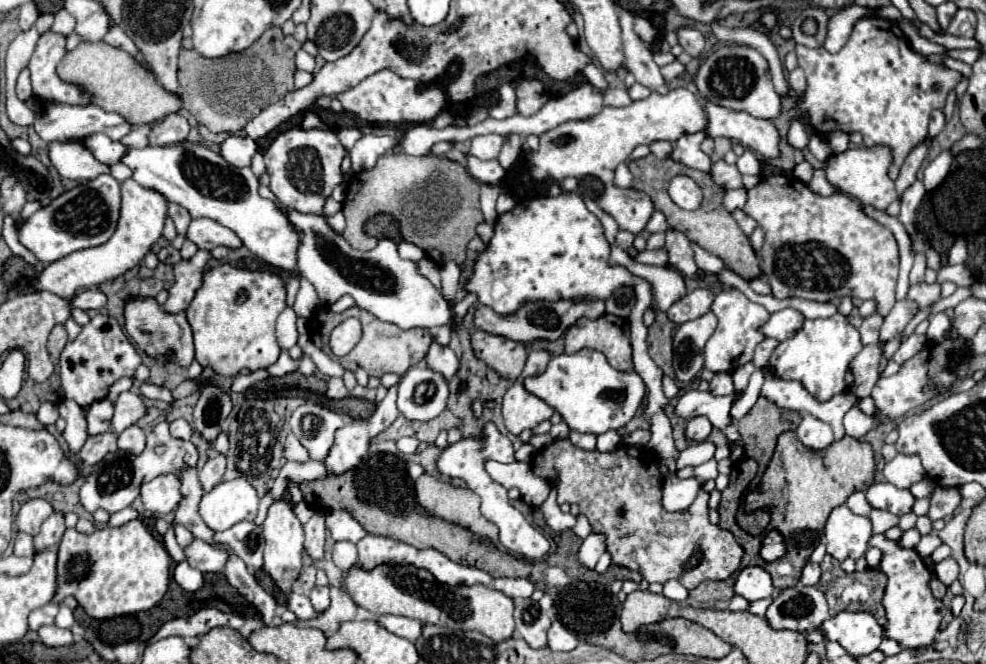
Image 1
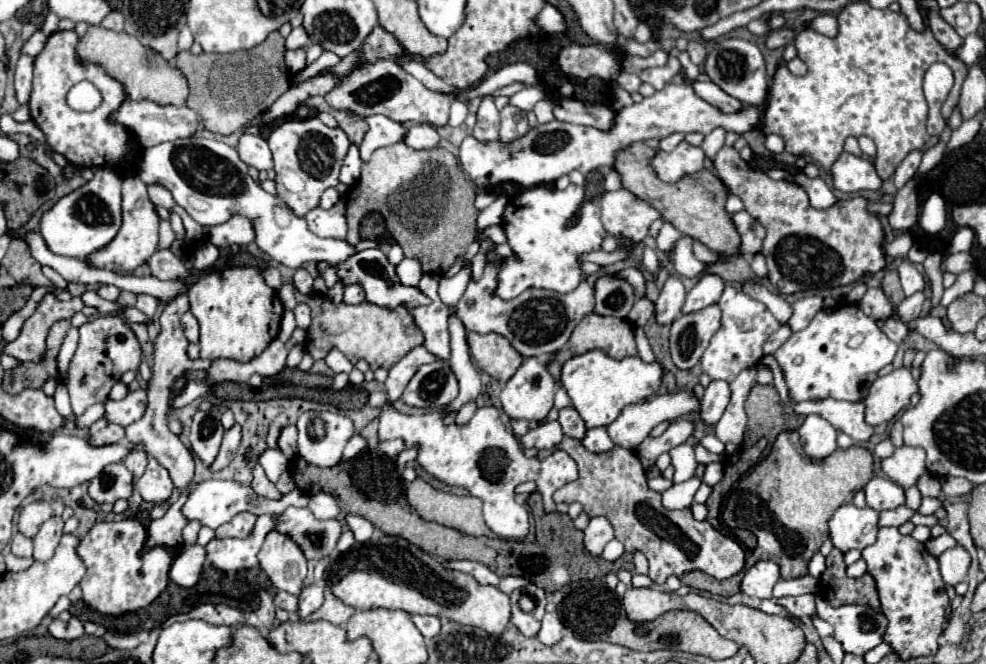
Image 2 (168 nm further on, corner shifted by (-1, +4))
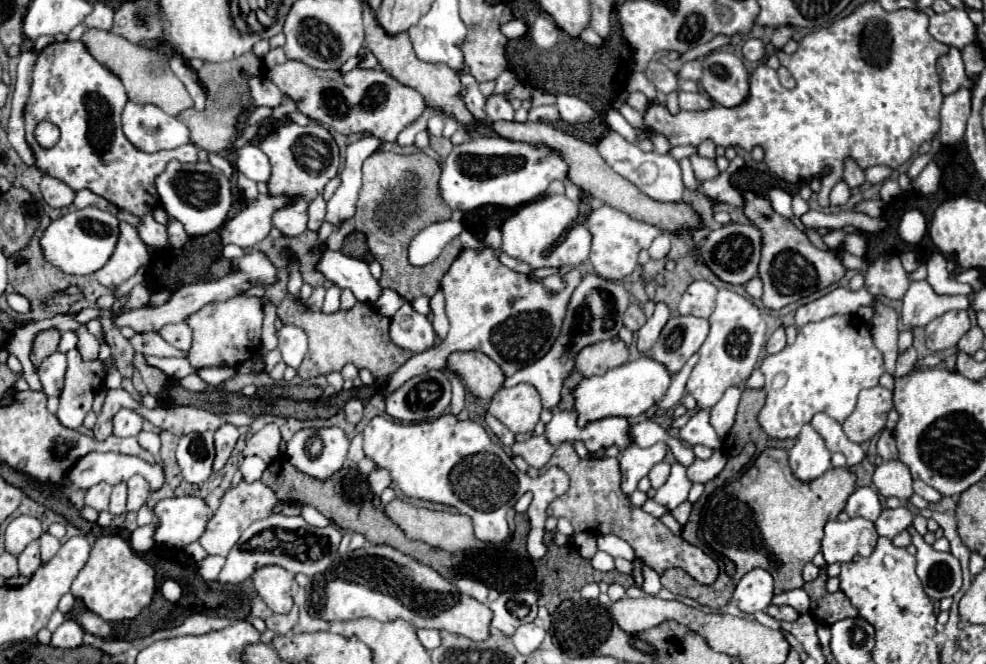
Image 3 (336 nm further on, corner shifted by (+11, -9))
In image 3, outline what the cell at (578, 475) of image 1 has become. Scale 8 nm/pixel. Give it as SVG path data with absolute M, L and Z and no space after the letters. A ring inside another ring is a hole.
M562 443L554 451L548 465L562 467L570 477L570 489L562 497L550 503L548 515L566 517L572 523L576 533L596 531L596 535L616 535L624 539L634 549L634 555L636 555L634 559L636 575L632 577L638 587L642 587L644 583L644 577L642 577L644 567L654 569L658 575L662 575L666 569L678 567L678 569L684 569L692 579L696 579L702 585L712 585L718 579L720 569L718 569L718 563L710 555L706 555L700 547L684 541L682 537L676 537L660 519L648 515L646 511L630 503L630 499L620 489L622 475L620 475L620 465L616 457L608 457L600 461L580 459L572 443Z

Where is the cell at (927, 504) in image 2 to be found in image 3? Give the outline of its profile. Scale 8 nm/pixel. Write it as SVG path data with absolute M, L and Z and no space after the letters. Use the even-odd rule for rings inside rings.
M910 525L908 533L912 535L912 545L916 551L916 573L924 585L926 595L932 601L940 601L944 597L952 597L962 587L962 571L960 561L952 553L938 553L928 543L924 543L922 535Z

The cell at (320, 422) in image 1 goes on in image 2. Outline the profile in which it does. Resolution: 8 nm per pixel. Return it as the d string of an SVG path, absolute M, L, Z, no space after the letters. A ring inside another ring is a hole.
M304 412L298 422L298 454L316 466L336 466L342 460L342 450L346 446L346 442L354 436L354 426L352 420L342 416L342 414L334 414L334 412Z

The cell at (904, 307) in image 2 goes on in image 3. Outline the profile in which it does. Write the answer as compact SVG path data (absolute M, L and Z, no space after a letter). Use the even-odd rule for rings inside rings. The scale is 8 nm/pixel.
M912 281L902 299L902 323L910 329L926 327L932 319L952 309L968 309L970 301L964 295L936 295L926 281Z

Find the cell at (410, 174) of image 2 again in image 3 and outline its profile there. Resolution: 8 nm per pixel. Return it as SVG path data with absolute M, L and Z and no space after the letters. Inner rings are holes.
M376 151L374 155L370 155L362 167L364 177L362 177L360 197L356 201L356 215L344 221L340 227L336 227L336 231L328 239L328 247L332 247L332 250L340 250L344 239L350 233L364 233L368 239L370 253L382 265L382 277L380 277L382 287L396 289L406 301L414 301L420 295L432 297L440 289L440 281L444 273L460 255L462 243L460 239L450 241L440 253L440 257L424 267L410 265L408 243L412 235L422 231L424 227L438 221L448 221L452 217L452 209L442 201L442 195L440 195L440 185L438 185L440 171L442 171L440 165L422 151L412 155ZM392 223L394 227L402 227L402 229L400 231L390 229ZM400 255L406 255L406 257L400 257Z

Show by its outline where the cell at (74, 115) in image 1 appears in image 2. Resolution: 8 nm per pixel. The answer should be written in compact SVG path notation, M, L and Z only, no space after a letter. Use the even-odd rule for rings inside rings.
M126 100L112 118L118 120L120 124L124 124L126 128L130 128L144 148L156 146L156 144L162 144L168 140L172 142L176 138L190 138L196 134L196 128L198 128L198 114L194 110L190 110L188 106L160 106L160 104L148 102L148 100L142 100L142 102Z

